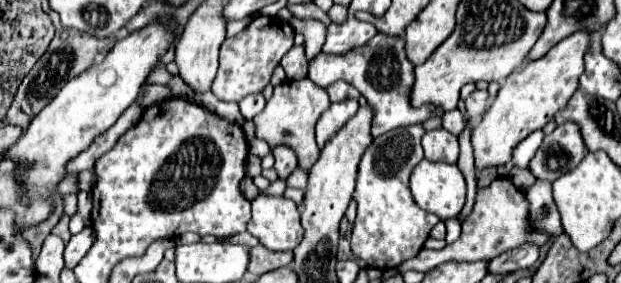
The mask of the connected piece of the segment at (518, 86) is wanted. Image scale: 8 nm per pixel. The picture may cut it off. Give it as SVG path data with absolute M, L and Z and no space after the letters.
M588 31L574 33L574 35L566 37L566 39L562 39L560 43L556 43L544 57L526 63L524 69L512 73L506 79L506 83L500 87L494 103L490 105L490 109L484 113L482 121L472 131L472 147L474 147L474 167L476 167L476 171L482 171L486 167L506 165L512 159L512 149L522 139L526 139L532 131L542 129L554 117L556 111L566 107L568 99L578 89L578 77L580 77L580 71L584 71L584 51L586 49L588 49Z

